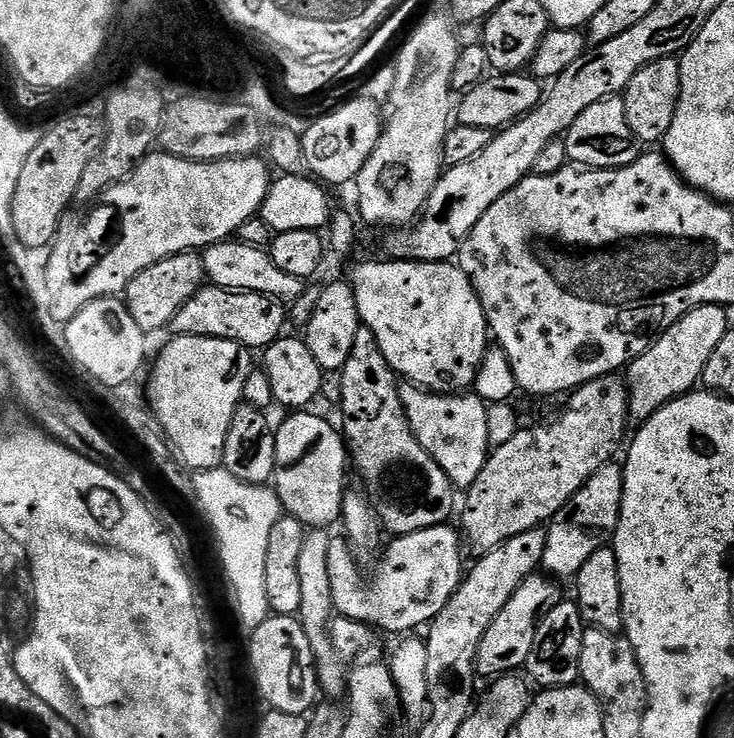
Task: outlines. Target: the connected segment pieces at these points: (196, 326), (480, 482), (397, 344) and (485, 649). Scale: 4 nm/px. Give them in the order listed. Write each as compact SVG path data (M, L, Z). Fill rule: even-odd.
M205 286L200 288L178 314L174 314L171 331L178 336L222 338L243 344L249 350L269 348L286 332L286 308L272 296L257 292L229 292L226 288Z
M619 375L600 376L597 380L591 380L575 389L570 399L580 405L562 413L549 424L540 424L537 428L521 427L514 438L506 442L506 446L489 451L488 461L482 466L482 474L478 474L478 478L474 478L472 485L463 493L464 513L460 516L459 527L471 551L473 548L476 554L489 552L518 534L526 534L526 530L547 525L558 514L558 510L562 510L562 506L566 506L566 502L570 502L578 490L582 490L585 482L615 457L612 455L616 447L625 443L624 427L630 424L628 386Z
M383 259L364 260L346 276L358 302L361 325L378 338L378 346L382 346L382 354L397 377L437 394L467 393L475 385L480 364L490 347L486 314L474 286L452 262Z
M533 574L514 590L514 598L498 610L498 618L490 622L476 655L476 675L484 678L499 678L523 669L530 658L530 650L534 650L536 627L540 625L540 617L554 610L562 599L562 593L555 579L544 574ZM520 668L520 669L516 669Z

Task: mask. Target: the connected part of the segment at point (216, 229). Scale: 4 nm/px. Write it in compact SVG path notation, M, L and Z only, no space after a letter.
M163 150L153 151L145 156L143 162L128 179L107 188L102 197L103 203L116 207L120 212L120 232L109 251L81 278L77 284L64 284L64 276L53 275L49 279L49 298L53 300L52 314L54 318L67 322L90 302L107 296L119 297L138 278L146 266L154 266L154 262L162 262L162 258L170 258L174 254L182 254L193 250L209 248L211 244L219 244L235 237L252 217L259 213L268 193L270 175L269 165L256 156L246 156L243 160L183 160L171 156Z

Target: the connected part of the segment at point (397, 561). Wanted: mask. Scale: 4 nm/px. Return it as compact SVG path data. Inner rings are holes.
M445 522L421 532L395 537L391 541L393 544L383 549L372 580L364 577L365 569L352 553L347 539L333 538L326 566L330 569L330 590L334 590L335 611L381 633L412 634L415 628L423 629L431 624L434 617L442 614L442 606L454 598L466 575L466 548L461 533L450 525Z

